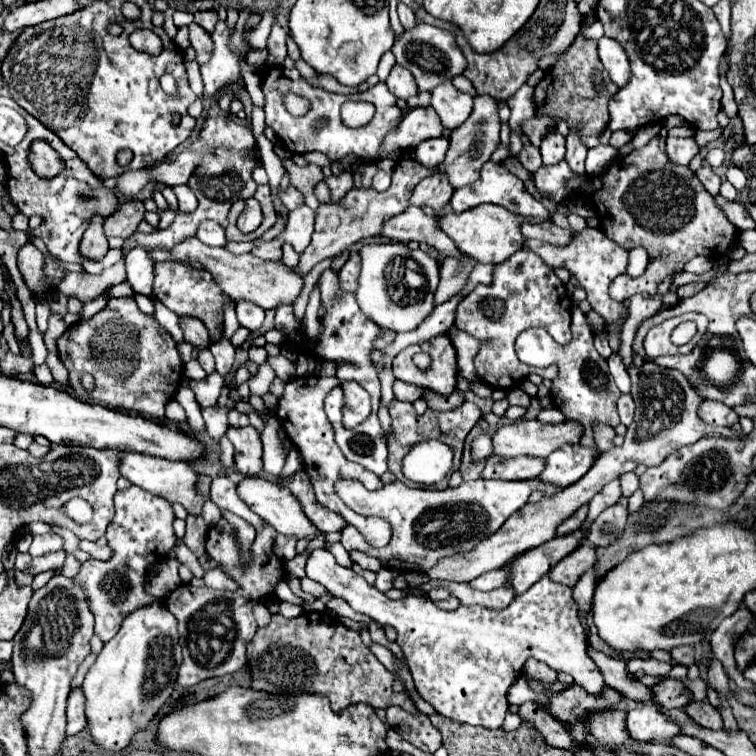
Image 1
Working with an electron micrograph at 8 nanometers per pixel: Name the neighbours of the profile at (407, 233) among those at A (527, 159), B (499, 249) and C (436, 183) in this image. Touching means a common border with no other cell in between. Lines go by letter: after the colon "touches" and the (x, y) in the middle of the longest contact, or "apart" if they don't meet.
A: apart
B: touches (450, 238)
C: touches (415, 205)

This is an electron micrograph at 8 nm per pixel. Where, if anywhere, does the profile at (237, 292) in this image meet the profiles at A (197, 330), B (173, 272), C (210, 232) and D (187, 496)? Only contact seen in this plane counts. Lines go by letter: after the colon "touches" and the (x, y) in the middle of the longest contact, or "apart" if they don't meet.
A: apart
B: touches (174, 260)
C: touches (207, 244)
D: apart

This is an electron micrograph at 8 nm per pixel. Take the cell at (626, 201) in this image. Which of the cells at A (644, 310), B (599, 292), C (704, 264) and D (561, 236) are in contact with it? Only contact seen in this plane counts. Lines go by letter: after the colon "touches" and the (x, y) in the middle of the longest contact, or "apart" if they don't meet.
A: touches (663, 280)
B: touches (609, 294)
C: touches (703, 255)
D: apart

